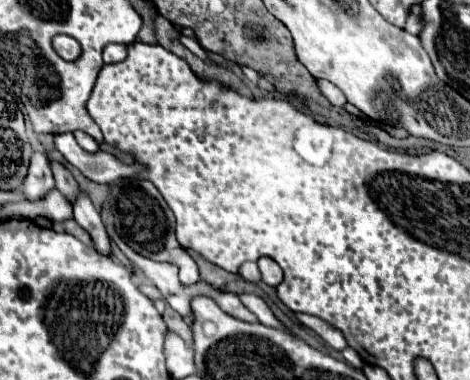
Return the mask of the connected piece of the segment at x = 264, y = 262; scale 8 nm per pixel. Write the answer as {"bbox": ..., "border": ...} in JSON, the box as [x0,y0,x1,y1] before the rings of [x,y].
{"bbox":[258,257,282,287],"border":[[[260,257],[258,261],[260,273],[262,273],[262,281],[270,287],[276,287],[282,281],[282,269],[278,267],[278,263],[274,263],[270,257]]]}

